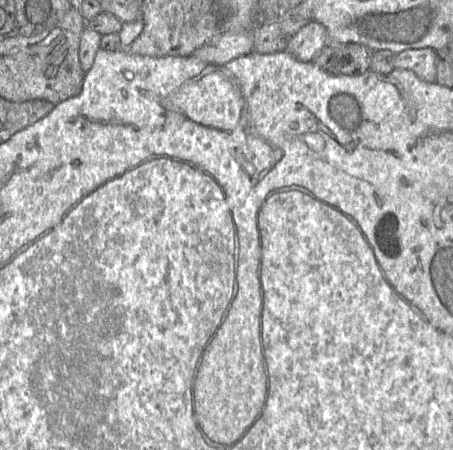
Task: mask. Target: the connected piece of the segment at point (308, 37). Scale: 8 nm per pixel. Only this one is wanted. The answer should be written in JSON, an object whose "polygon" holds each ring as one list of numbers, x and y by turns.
{"polygon":[[312,20,288,39,283,51,301,62,310,62,328,43,325,27]]}

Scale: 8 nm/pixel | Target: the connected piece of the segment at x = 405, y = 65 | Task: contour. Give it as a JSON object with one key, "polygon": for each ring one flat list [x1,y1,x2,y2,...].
{"polygon":[[431,48,404,50,395,56,394,70,410,70,425,82,436,82,437,52]]}

